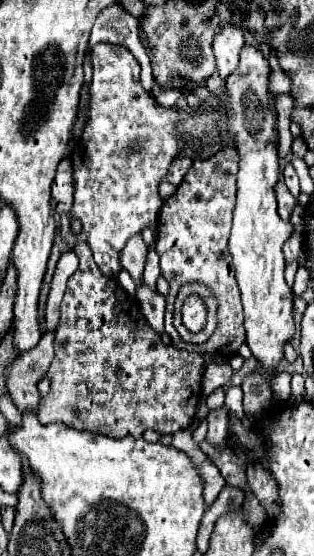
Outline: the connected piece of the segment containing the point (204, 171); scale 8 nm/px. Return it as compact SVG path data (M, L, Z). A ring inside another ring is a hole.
M227 147L211 155L203 161L193 161L193 167L183 177L177 187L177 193L165 199L165 205L159 215L157 225L157 241L155 249L159 255L161 275L169 281L171 291L167 295L167 313L165 313L165 331L173 339L173 345L193 353L221 353L231 357L245 343L245 327L243 327L243 307L235 281L235 271L231 263L231 255L227 249L229 229L231 229L231 213L235 207L235 173L237 173L237 149ZM185 283L203 283L213 297L217 299L217 329L215 333L201 345L185 343L173 327L173 305L179 289Z

